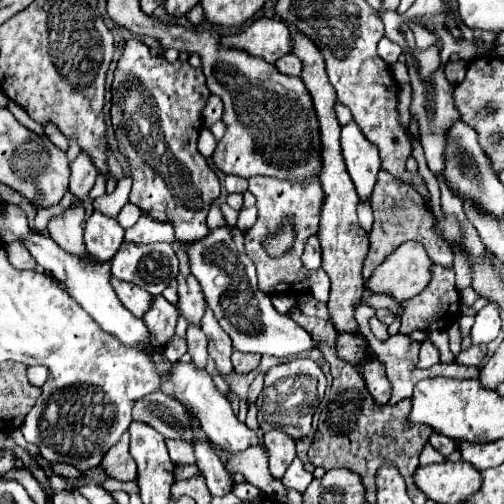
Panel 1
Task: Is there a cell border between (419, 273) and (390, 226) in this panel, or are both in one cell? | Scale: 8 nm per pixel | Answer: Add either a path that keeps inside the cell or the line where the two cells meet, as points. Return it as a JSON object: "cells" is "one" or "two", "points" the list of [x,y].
{"cells":"two","points":[[365,280],[370,277],[370,274],[373,274],[373,271],[391,253],[394,253],[407,241],[416,241],[418,244],[423,245],[432,263]]}

